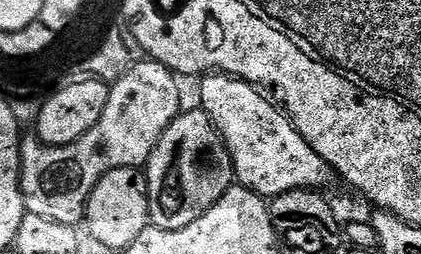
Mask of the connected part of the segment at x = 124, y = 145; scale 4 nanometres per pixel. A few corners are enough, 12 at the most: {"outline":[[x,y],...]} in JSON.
{"outline":[[135,62],[77,142],[19,145],[32,216],[72,226],[179,117],[176,73]]}

